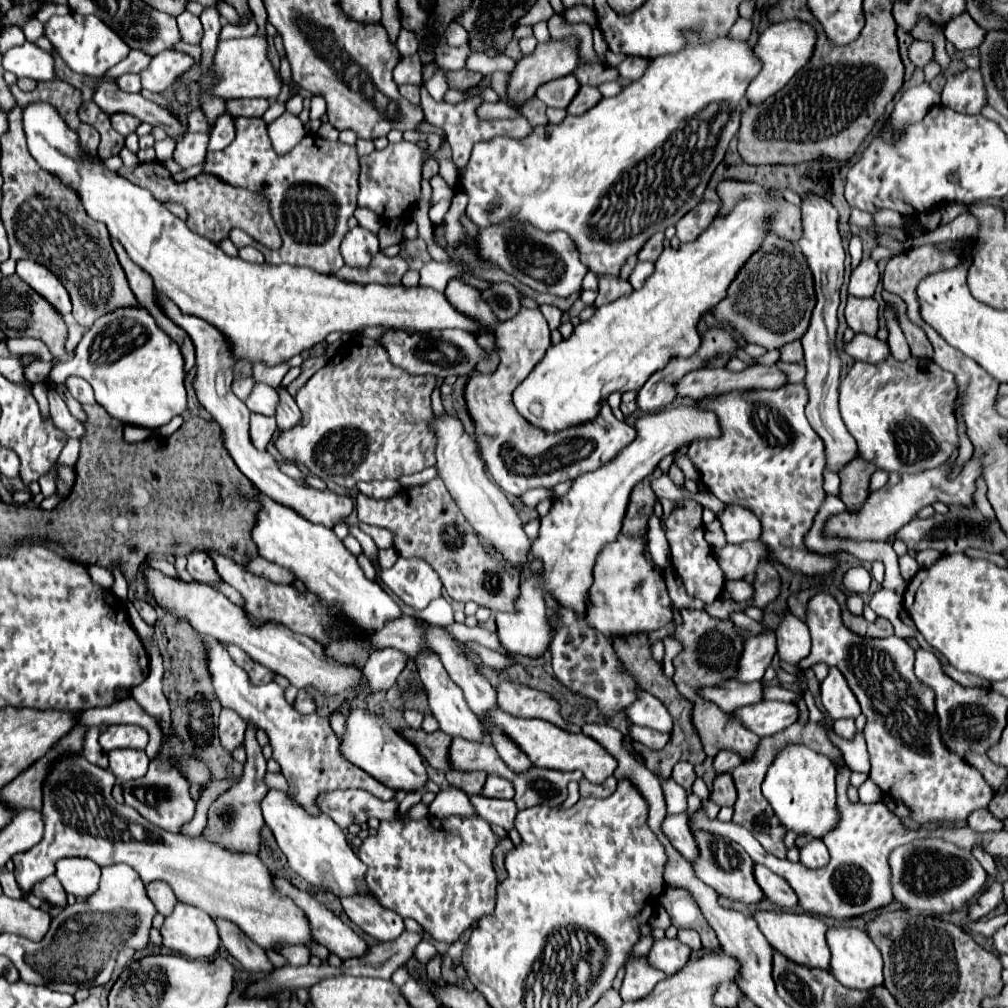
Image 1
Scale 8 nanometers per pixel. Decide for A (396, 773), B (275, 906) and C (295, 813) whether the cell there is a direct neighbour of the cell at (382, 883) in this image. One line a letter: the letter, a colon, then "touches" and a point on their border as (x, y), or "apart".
A: apart
B: apart
C: touches (365, 871)

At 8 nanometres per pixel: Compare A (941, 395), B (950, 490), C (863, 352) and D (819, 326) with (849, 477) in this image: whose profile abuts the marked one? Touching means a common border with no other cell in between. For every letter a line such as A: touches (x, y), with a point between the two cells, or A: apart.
A: touches (869, 461)
B: touches (860, 505)
C: apart
D: touches (846, 463)

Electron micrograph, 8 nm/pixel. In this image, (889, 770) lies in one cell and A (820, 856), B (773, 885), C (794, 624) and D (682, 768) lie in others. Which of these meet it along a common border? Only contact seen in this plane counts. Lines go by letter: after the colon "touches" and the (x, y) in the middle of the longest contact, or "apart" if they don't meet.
A: apart
B: apart
C: touches (811, 642)
D: apart

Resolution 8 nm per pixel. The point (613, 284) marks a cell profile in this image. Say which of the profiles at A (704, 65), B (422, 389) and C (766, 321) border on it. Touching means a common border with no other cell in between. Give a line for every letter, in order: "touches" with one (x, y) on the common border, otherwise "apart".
A: touches (609, 275)
B: apart
C: apart

